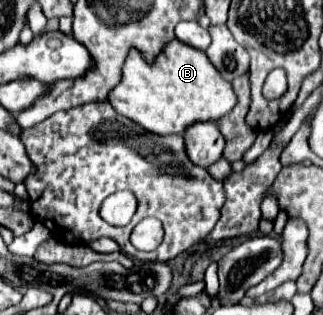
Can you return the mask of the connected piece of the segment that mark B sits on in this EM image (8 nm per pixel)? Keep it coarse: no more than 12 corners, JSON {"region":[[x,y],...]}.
{"region":[[131,51],[109,95],[147,131],[181,135],[237,105],[203,51]]}

